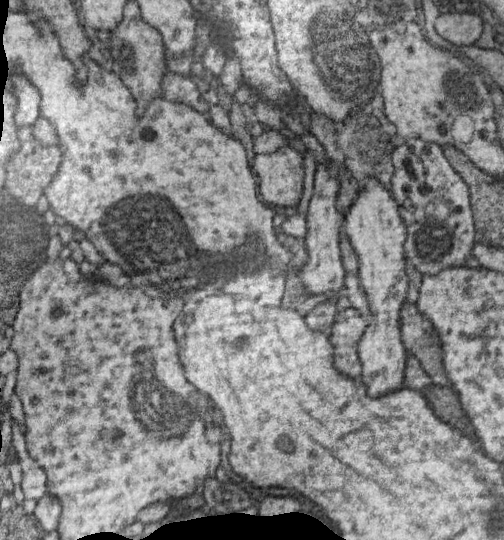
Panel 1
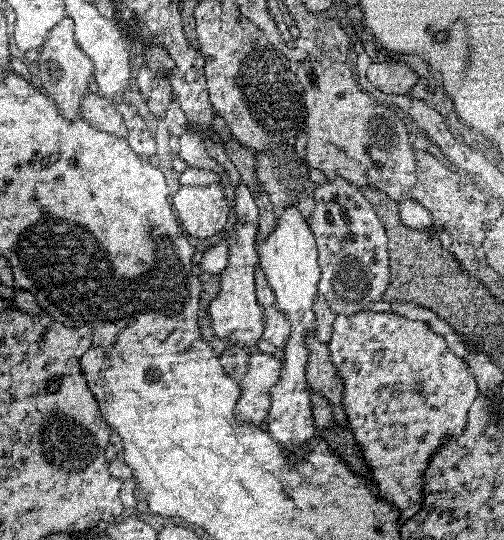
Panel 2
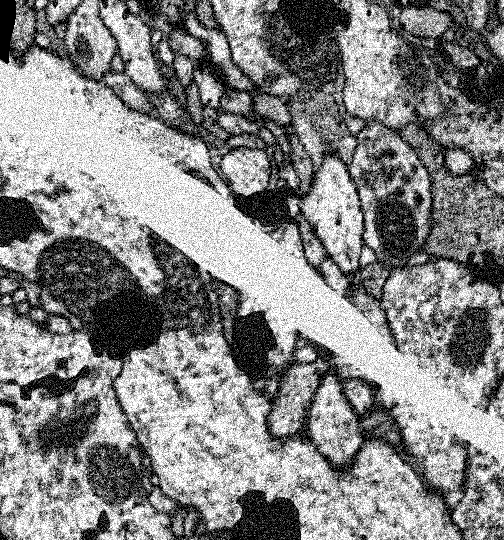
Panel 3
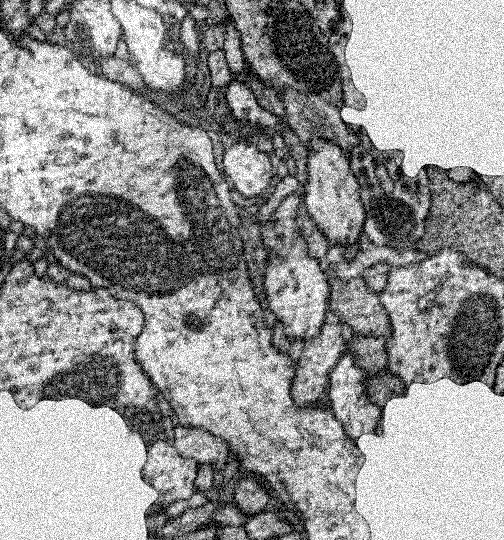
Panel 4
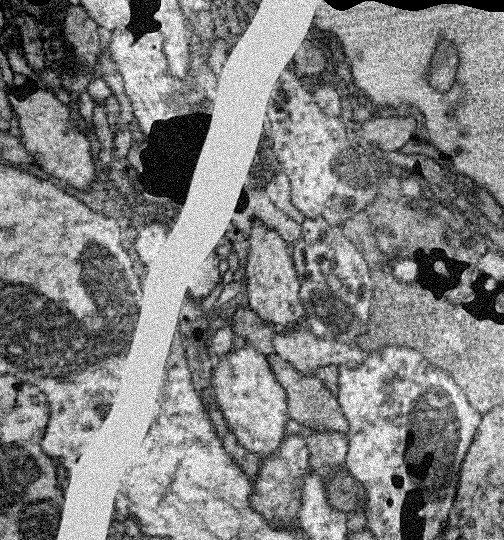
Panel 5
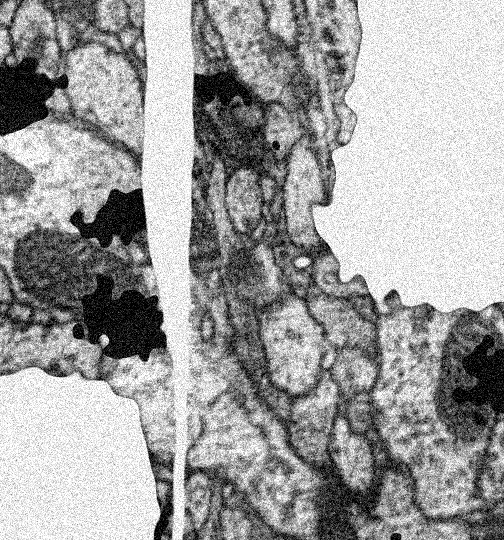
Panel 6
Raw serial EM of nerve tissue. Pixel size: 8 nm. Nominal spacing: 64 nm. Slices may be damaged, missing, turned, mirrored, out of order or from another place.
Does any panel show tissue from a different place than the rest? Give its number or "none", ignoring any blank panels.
none

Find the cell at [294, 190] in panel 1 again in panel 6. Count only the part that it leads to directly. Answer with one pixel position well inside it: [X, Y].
[244, 198]

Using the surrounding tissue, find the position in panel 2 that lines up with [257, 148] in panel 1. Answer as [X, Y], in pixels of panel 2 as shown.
[181, 184]

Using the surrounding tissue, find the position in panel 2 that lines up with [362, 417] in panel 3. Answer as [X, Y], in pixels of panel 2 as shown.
[319, 425]

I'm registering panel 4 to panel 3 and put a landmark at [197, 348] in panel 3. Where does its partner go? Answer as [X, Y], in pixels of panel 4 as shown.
[225, 300]

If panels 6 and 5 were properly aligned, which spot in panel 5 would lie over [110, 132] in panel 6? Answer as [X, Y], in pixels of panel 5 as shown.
[62, 178]

